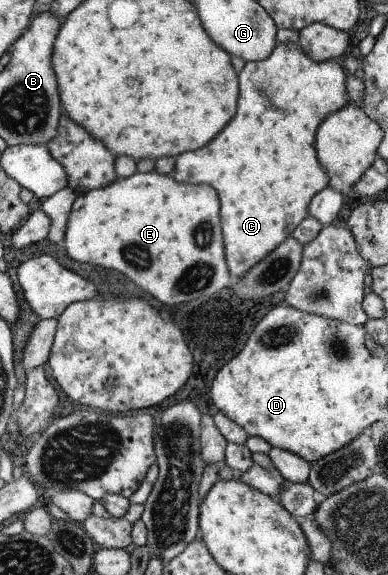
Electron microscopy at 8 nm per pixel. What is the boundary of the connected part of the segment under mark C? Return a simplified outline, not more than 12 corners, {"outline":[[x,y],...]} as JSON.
{"outline":[[277,43],[176,182],[220,196],[240,278],[329,186],[314,136],[351,103],[336,60]]}

